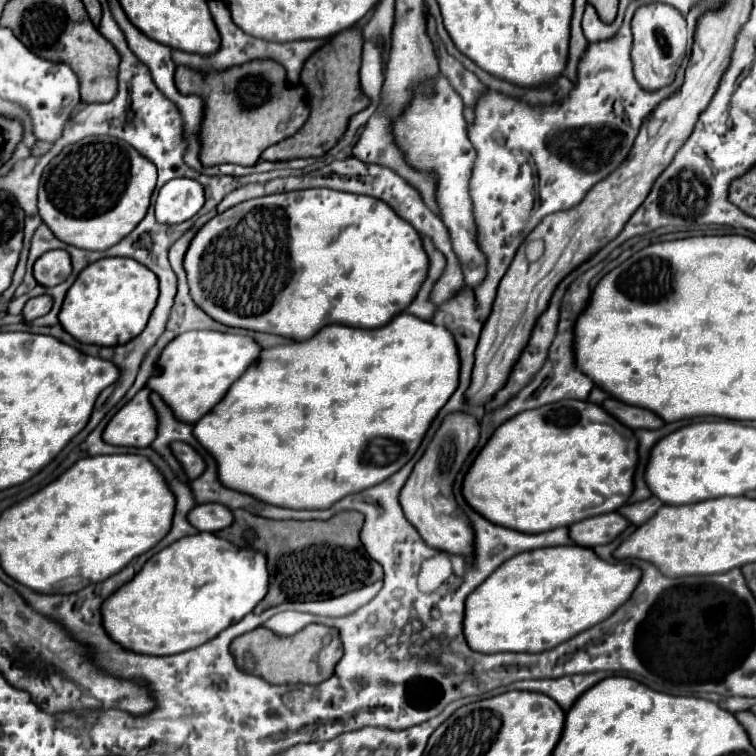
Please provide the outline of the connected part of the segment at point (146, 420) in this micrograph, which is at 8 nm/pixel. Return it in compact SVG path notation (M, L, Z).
M140 389L132 401L128 401L104 429L104 441L122 447L148 447L156 439L158 413L150 399L150 389Z

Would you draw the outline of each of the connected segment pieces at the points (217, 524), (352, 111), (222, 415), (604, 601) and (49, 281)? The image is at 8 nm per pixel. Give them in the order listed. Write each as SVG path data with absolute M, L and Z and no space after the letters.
M208 503L208 505L196 505L188 513L188 521L198 529L198 531L222 531L228 525L232 525L234 515L226 505L220 503Z
M348 29L338 33L334 39L330 39L330 43L326 43L316 53L312 53L312 57L308 57L300 73L300 81L306 87L306 103L310 107L310 117L296 135L268 147L262 153L264 161L322 157L338 143L348 125L348 119L368 107L368 97L362 93L358 79L362 43L362 33L358 29Z
M400 313L400 317L394 317L394 321L390 321L388 325L380 329L326 325L312 339L264 349L258 361L248 367L248 371L240 377L240 381L236 381L236 385L232 385L224 401L220 401L220 405L216 405L210 413L206 413L206 417L202 417L194 425L194 435L218 461L220 481L224 481L226 485L232 485L232 489L244 489L244 493L252 493L258 501L278 505L278 507L328 509L336 501L344 499L346 495L360 493L364 489L370 489L372 485L378 485L380 481L386 481L390 475L394 475L414 457L416 449L420 447L438 411L448 403L448 399L456 391L458 375L460 375L460 357L458 357L456 341L452 339L452 333L448 333L448 329L438 327L432 321L424 321L410 313Z
M566 545L566 547L544 547L528 553L520 553L508 559L496 569L480 589L466 599L464 635L474 651L500 653L504 649L516 649L516 653L540 653L554 649L556 645L576 637L578 633L594 627L608 619L620 605L624 605L642 579L642 571L630 563L606 563L592 549Z
M64 249L48 251L44 253L36 263L34 263L34 277L40 285L44 287L54 287L60 285L62 281L68 279L72 271L70 265L70 255L64 253Z

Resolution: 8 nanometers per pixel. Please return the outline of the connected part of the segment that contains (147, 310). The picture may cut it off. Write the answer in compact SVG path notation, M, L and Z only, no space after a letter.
M106 257L88 265L80 273L66 293L58 319L64 331L68 331L80 343L100 347L124 345L144 331L144 325L156 307L156 299L158 279L148 267L126 257Z

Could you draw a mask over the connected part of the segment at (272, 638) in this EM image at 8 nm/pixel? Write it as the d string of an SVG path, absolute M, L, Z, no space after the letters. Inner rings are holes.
M308 625L302 631L288 635L288 637L276 635L274 631L270 631L266 627L258 627L250 633L244 633L242 637L236 637L232 641L232 653L236 655L240 669L244 669L242 659L246 655L252 655L256 659L256 665L258 665L258 667L254 667L254 675L266 679L268 683L276 683L276 685L278 683L284 683L284 685L322 683L334 673L336 663L344 655L338 629L326 627L326 625Z

